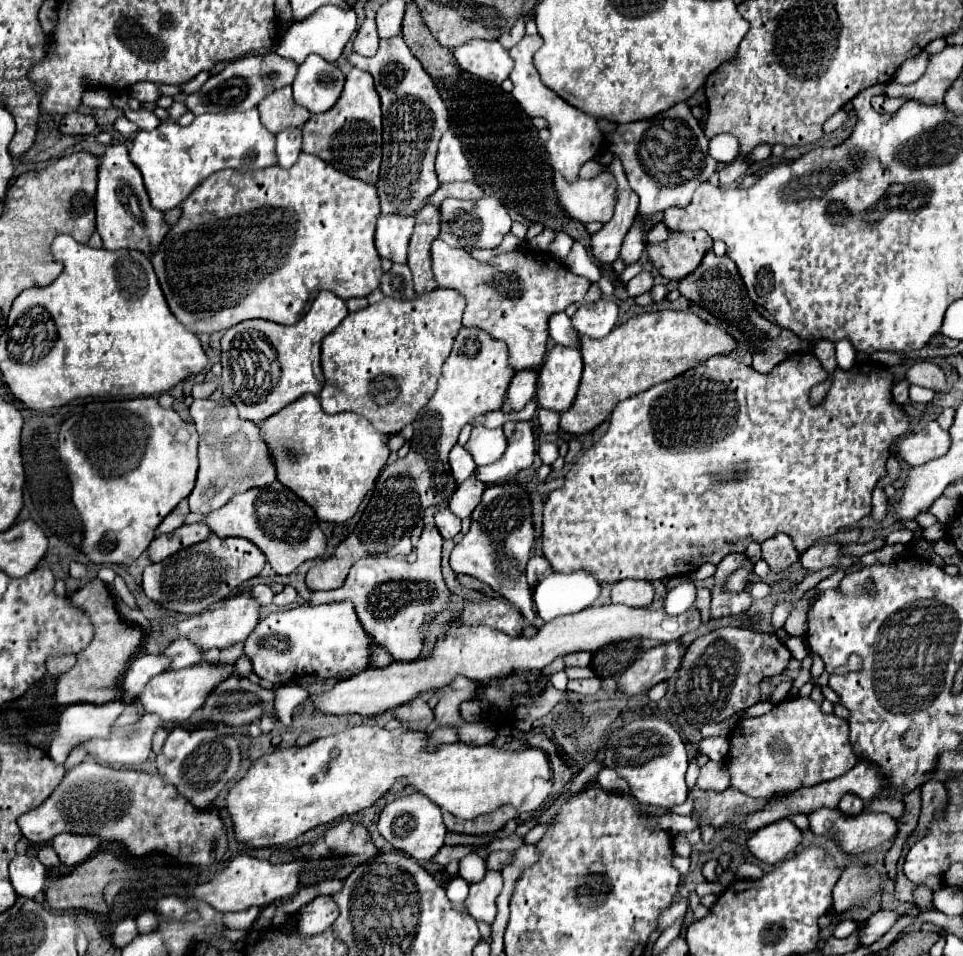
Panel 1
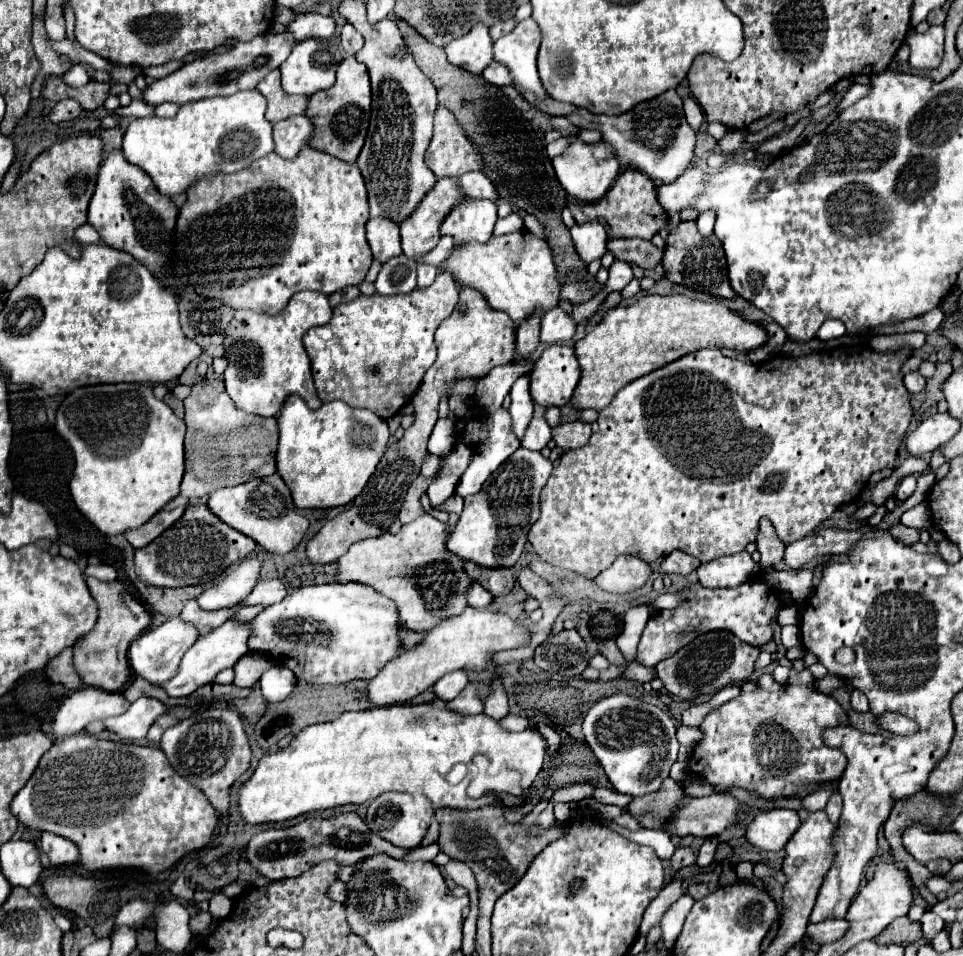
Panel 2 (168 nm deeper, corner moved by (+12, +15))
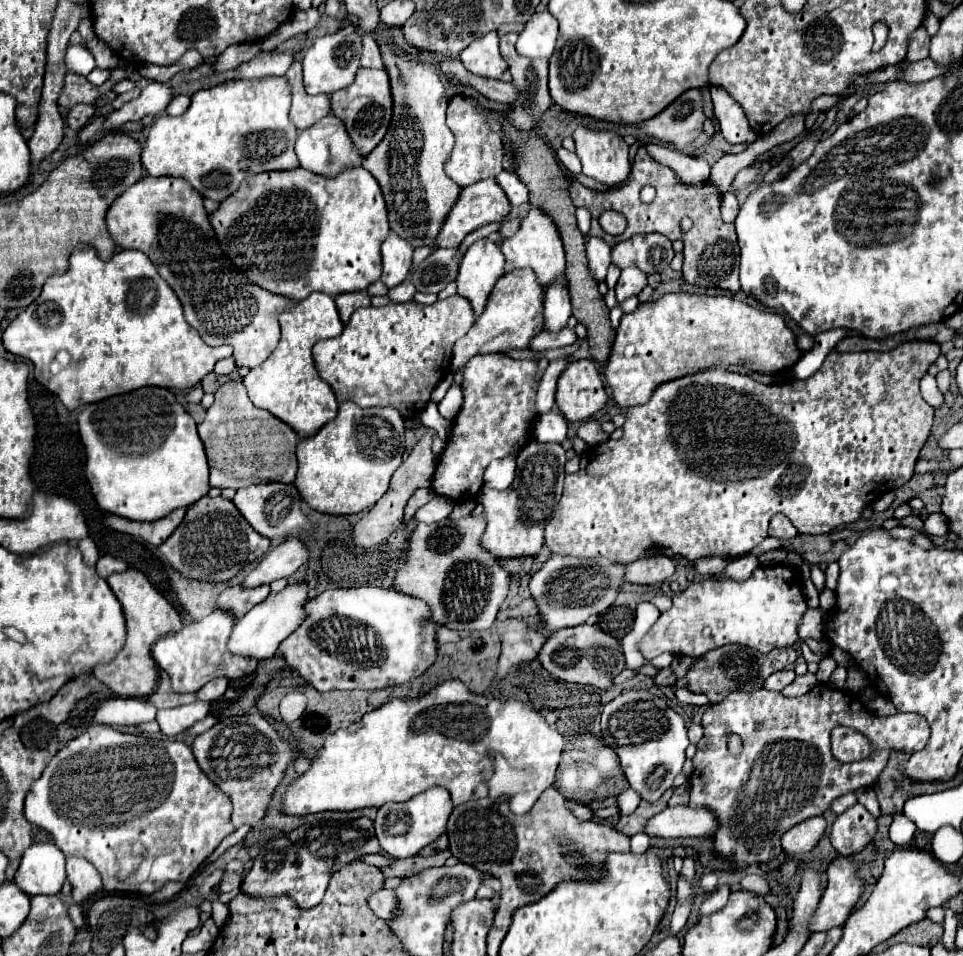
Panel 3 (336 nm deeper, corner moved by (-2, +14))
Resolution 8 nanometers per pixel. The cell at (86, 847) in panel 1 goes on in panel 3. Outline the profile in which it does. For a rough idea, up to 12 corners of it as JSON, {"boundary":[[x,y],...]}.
{"boundary":[[66,857],[72,897],[82,903],[102,889],[94,865],[84,857]]}

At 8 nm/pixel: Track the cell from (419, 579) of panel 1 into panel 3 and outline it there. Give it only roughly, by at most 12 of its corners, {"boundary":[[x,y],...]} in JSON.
{"boundary":[[482,515],[418,523],[394,589],[436,625],[490,629],[510,575]]}

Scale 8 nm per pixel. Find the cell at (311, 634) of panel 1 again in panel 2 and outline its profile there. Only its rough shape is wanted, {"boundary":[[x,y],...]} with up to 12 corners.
{"boundary":[[302,586],[254,620],[252,652],[306,684],[372,680],[400,656],[374,588]]}

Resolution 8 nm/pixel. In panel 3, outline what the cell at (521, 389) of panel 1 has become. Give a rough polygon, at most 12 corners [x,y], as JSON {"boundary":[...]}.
{"boundary":[[566,281],[544,293],[544,331],[556,333],[570,319]]}

